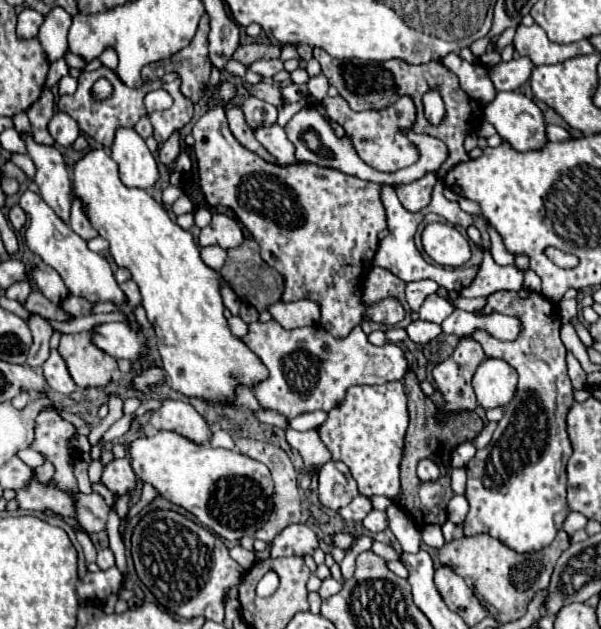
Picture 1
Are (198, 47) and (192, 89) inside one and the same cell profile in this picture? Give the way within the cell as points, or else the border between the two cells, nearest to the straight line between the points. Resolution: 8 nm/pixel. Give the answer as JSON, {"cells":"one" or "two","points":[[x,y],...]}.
{"cells":"one","points":[[186,67]]}

